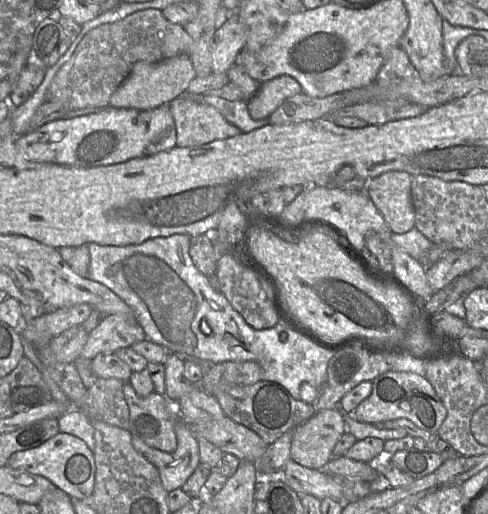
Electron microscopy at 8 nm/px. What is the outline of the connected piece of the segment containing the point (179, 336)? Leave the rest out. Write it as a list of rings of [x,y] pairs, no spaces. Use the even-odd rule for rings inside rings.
[[[176,234],[148,239],[139,245],[90,244],[90,264],[86,278],[99,282],[121,298],[143,328],[146,339],[162,346],[182,360],[206,361],[212,364],[254,361],[262,368],[261,381],[279,384],[297,400],[301,400],[302,383],[310,384],[321,393],[326,382],[327,367],[334,353],[316,345],[281,322],[266,330],[251,328],[224,295],[212,286],[211,279],[195,266],[189,253],[190,241],[189,236]]]

